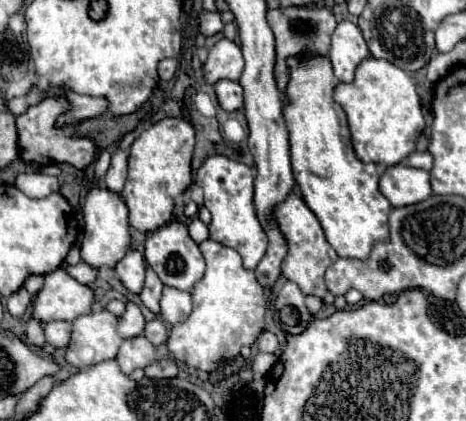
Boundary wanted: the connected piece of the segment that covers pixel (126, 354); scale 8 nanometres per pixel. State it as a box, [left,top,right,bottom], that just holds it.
[117,335,155,375]

